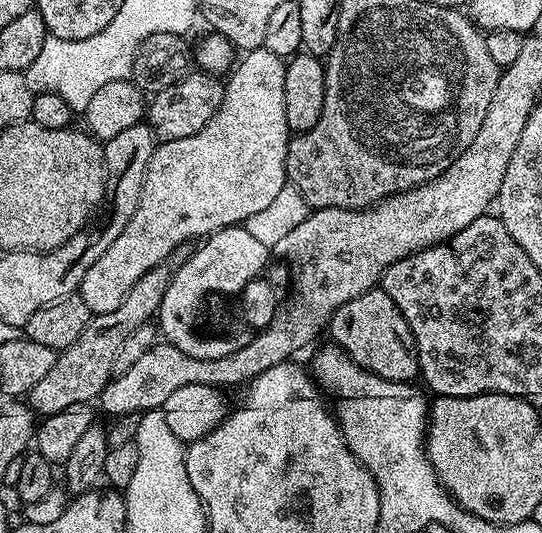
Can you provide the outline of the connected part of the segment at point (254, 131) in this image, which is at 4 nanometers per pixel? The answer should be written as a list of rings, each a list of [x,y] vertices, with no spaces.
[[[262,47],[254,48],[242,59],[226,77],[217,114],[213,114],[213,118],[209,118],[209,122],[197,130],[197,134],[189,134],[189,138],[162,141],[149,158],[141,186],[141,198],[137,198],[137,210],[133,210],[133,218],[129,218],[129,222],[125,222],[125,230],[121,230],[121,234],[109,242],[109,250],[105,250],[105,254],[101,254],[101,258],[97,258],[97,262],[85,270],[85,278],[81,278],[79,283],[77,295],[92,314],[100,316],[109,314],[109,310],[117,310],[125,294],[137,286],[137,278],[149,274],[149,270],[166,262],[173,250],[188,243],[186,240],[191,240],[194,236],[206,238],[223,228],[242,225],[264,206],[269,206],[269,202],[273,202],[280,190],[288,187],[289,129],[285,122],[287,66],[284,57]]]

